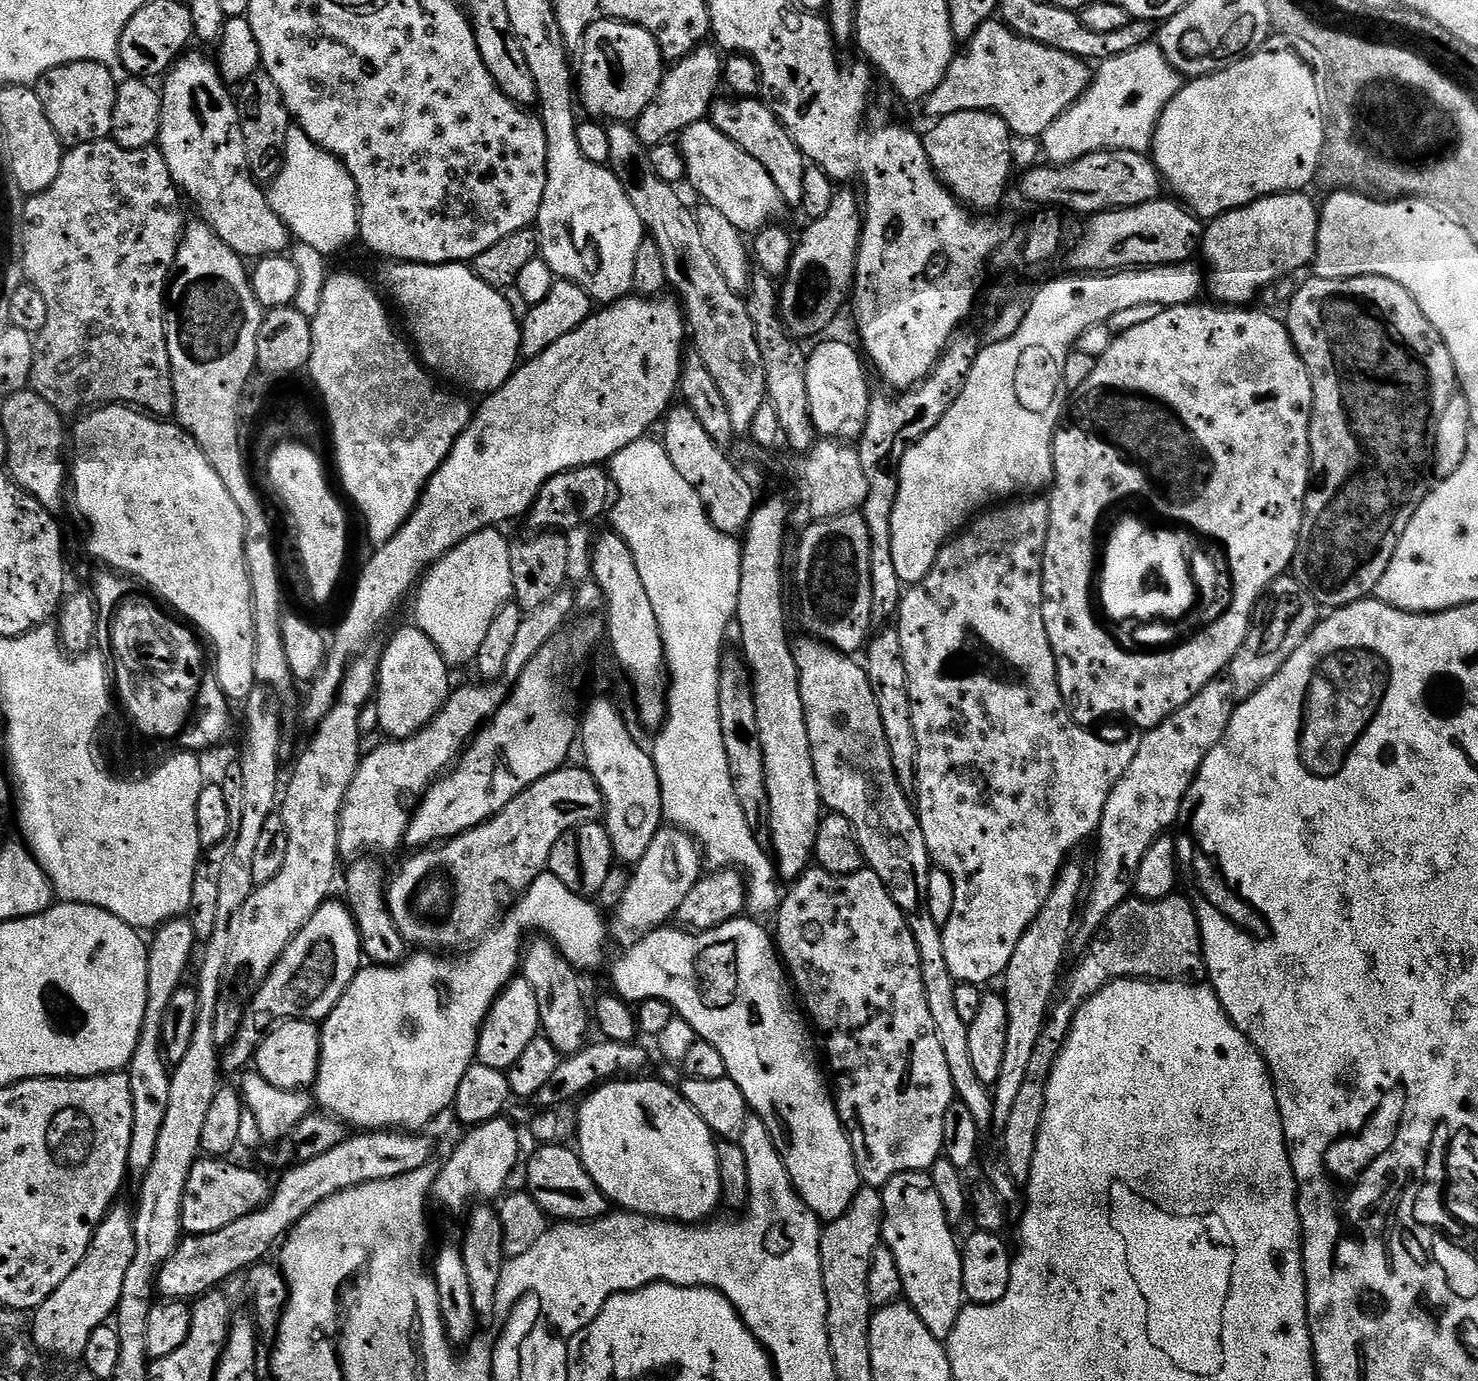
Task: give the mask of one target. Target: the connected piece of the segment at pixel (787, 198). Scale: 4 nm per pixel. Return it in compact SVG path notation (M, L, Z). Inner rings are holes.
M720 98L713 103L710 109L710 122L718 130L722 130L722 134L726 134L726 138L730 138L735 144L742 146L742 150L746 150L746 154L750 154L750 158L762 162L762 166L766 166L770 178L774 178L774 186L778 186L778 194L784 199L785 205L789 209L799 209L802 205L802 193L806 183L806 170L809 167L802 150L798 150L798 146L782 126L775 111L769 105L767 108L762 102L763 99L727 99Z

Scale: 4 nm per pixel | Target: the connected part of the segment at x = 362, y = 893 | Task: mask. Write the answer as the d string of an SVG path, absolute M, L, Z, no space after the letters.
M361 858L353 860L347 865L348 873L343 873L342 888L348 891L346 903L352 910L352 916L360 931L360 947L363 955L368 956L373 965L395 966L409 955L409 945L404 943L400 937L400 931L396 928L394 918L388 909L388 898L386 895L386 875L384 868L376 858Z

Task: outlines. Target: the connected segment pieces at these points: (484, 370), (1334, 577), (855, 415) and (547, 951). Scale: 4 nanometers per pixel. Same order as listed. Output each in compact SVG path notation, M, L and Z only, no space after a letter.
M388 262L380 272L383 291L393 296L404 307L404 316L412 327L411 339L425 368L445 376L464 388L479 394L497 392L512 377L522 360L520 338L522 324L518 312L512 309L505 293L486 286L482 278L467 263L462 264L405 264Z
M1313 275L1311 279L1301 288L1297 287L1293 291L1292 299L1286 304L1288 333L1294 342L1296 352L1310 374L1312 383L1312 417L1310 418L1312 470L1308 493L1304 499L1304 521L1300 527L1300 537L1290 572L1316 599L1317 605L1335 610L1350 606L1359 600L1367 600L1375 593L1378 582L1382 582L1382 574L1386 574L1386 566L1390 566L1390 558L1394 558L1394 550L1398 550L1398 542L1402 542L1402 534L1406 534L1406 526L1410 526L1410 518L1414 518L1418 506L1428 497L1430 483L1428 484L1424 475L1430 472L1436 420L1442 414L1442 410L1446 410L1452 397L1457 395L1458 381L1454 362L1450 358L1450 350L1446 350L1446 342L1442 342L1438 330L1430 326L1426 314L1422 314L1422 306L1418 306L1412 295L1402 286L1398 286L1398 282L1390 282L1390 278L1381 276L1331 280Z
M821 339L808 356L806 386L809 388L809 406L812 421L821 437L852 442L864 432L868 418L868 376L864 373L865 361L844 340Z
M533 940L536 941L527 945L522 956L522 978L534 986L543 1035L562 1054L578 1052L589 1039L588 1024L590 1028L590 1004L584 1001L584 988L580 985L581 973L556 949L551 940Z

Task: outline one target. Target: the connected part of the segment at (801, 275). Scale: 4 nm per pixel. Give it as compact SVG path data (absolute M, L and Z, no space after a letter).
M844 186L837 191L834 202L830 202L830 210L826 214L815 217L812 224L801 236L792 249L792 261L788 273L782 277L782 287L779 289L779 311L784 327L789 335L800 342L807 342L811 336L819 337L836 320L840 311L845 311L856 283L856 259L860 249L860 235L864 229L862 215L862 200L859 195L851 192L851 187Z

